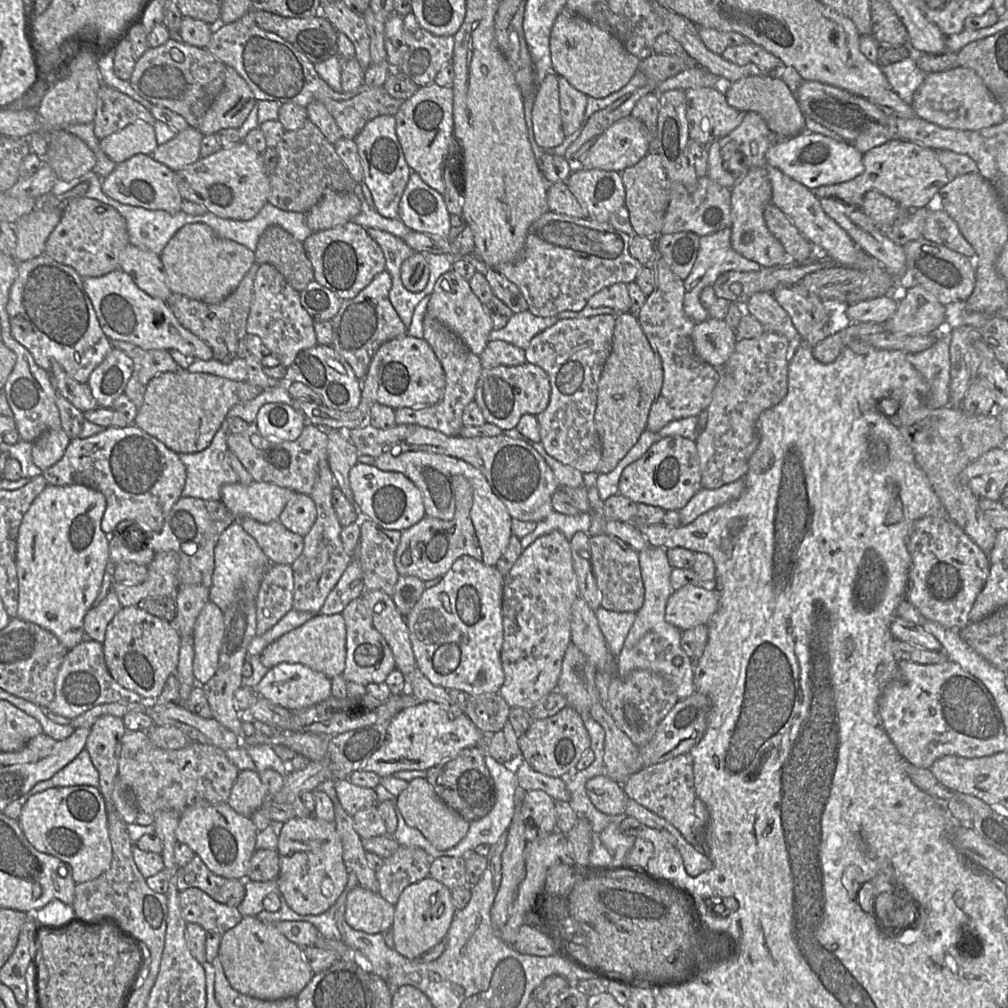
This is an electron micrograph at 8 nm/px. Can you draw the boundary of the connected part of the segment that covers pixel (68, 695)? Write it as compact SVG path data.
M85 639L65 655L57 674L54 697L47 710L73 719L98 705L134 704L141 701L144 701L141 696L123 688L112 678L105 663L102 643Z

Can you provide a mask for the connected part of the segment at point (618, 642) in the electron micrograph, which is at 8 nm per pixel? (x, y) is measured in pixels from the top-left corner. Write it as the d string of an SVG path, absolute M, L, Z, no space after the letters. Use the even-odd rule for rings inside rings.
M599 607L594 614L609 651L614 657L618 656L636 619L636 613L613 612Z

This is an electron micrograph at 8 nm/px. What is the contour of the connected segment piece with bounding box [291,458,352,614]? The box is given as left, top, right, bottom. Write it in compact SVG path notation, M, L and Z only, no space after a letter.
M328 458L321 460L310 493L317 509L316 520L311 530L303 536L304 547L302 553L291 565L294 578L293 608L298 611L320 613L327 596L352 560L352 554L346 553L343 548L340 537L342 526L332 505L332 491L336 487Z

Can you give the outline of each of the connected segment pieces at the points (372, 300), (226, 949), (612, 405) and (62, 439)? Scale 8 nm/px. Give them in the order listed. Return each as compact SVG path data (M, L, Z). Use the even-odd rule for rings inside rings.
M384 270L377 274L355 298L342 301L338 313L332 319L333 339L331 346L349 363L361 381L367 376L370 363L379 347L392 339L408 334L408 328L390 301L391 287L392 278Z
M246 916L221 938L217 954L232 988L261 1000L296 997L315 975L303 957L303 948L289 941L275 924Z
M623 313L615 318L611 352L603 366L597 387L594 425L602 454L596 474L615 469L646 429L648 414L663 384L661 360L650 346L637 318Z
M64 429L48 430L32 443L32 460L42 471L57 463L63 456L71 438Z

